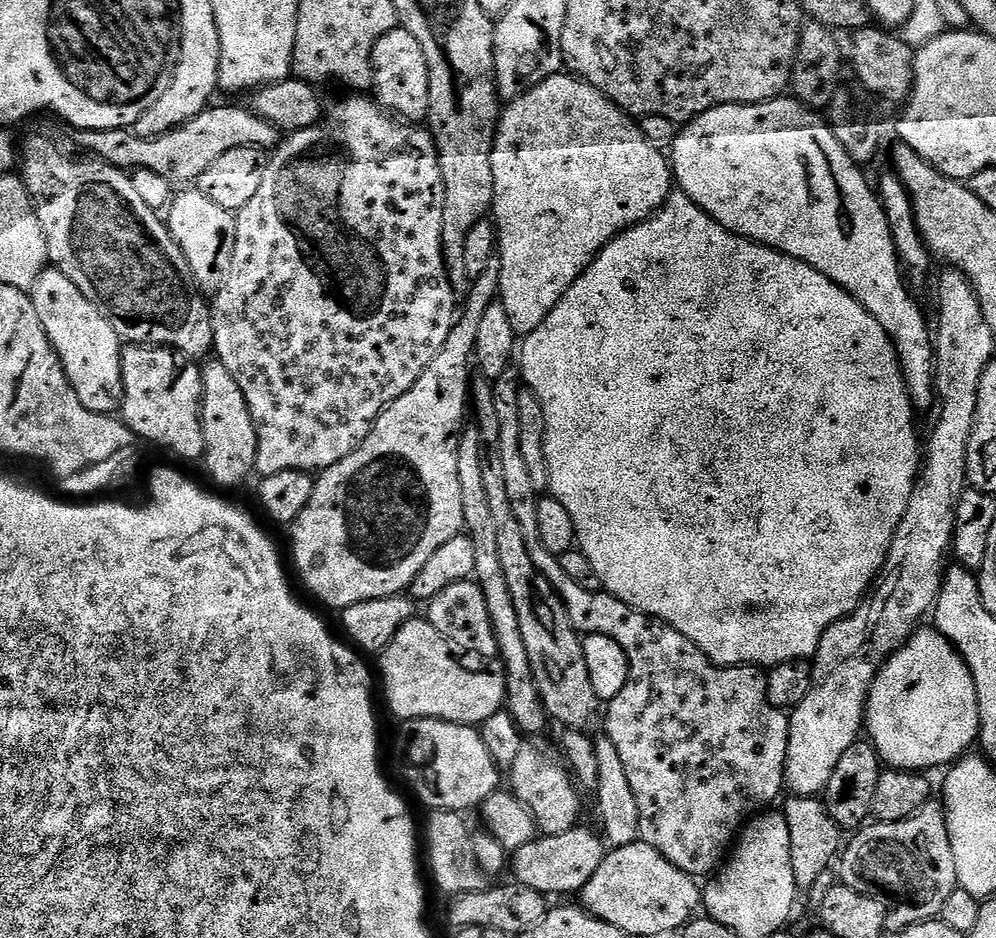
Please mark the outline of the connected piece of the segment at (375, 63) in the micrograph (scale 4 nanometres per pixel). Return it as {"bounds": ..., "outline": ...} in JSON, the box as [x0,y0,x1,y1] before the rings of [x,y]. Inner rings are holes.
{"bounds":[371,27,430,122],"outline":[[[397,27],[382,38],[372,51],[372,87],[371,95],[381,108],[388,109],[397,117],[408,122],[420,122],[428,115],[430,106],[430,70],[418,38],[405,28]]]}

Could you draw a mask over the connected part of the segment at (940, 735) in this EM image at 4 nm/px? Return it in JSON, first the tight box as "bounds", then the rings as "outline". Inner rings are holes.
{"bounds":[866,627,980,773],"outline":[[[917,627],[883,664],[868,692],[866,736],[888,768],[923,773],[924,768],[951,766],[977,743],[980,734],[978,698],[974,680],[956,648],[935,627]]]}

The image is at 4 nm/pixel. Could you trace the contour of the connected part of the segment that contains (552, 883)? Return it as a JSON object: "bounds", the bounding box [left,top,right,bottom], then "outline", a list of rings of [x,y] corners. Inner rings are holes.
{"bounds":[510,826,606,897],"outline":[[[577,826],[566,830],[566,834],[553,836],[541,835],[522,846],[510,856],[510,872],[514,875],[515,883],[526,886],[530,890],[538,890],[545,897],[560,896],[563,892],[579,893],[580,889],[594,878],[598,866],[602,866],[606,855],[606,844],[595,831]]]}

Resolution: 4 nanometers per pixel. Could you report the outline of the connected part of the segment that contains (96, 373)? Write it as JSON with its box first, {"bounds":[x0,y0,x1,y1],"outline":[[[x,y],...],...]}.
{"bounds":[30,270,124,413],"outline":[[[55,270],[44,271],[30,295],[82,406],[95,412],[115,413],[124,403],[124,386],[120,361],[122,341],[112,321],[78,290],[78,286],[74,286],[74,282],[70,282],[70,278],[66,278],[66,274]]]}

